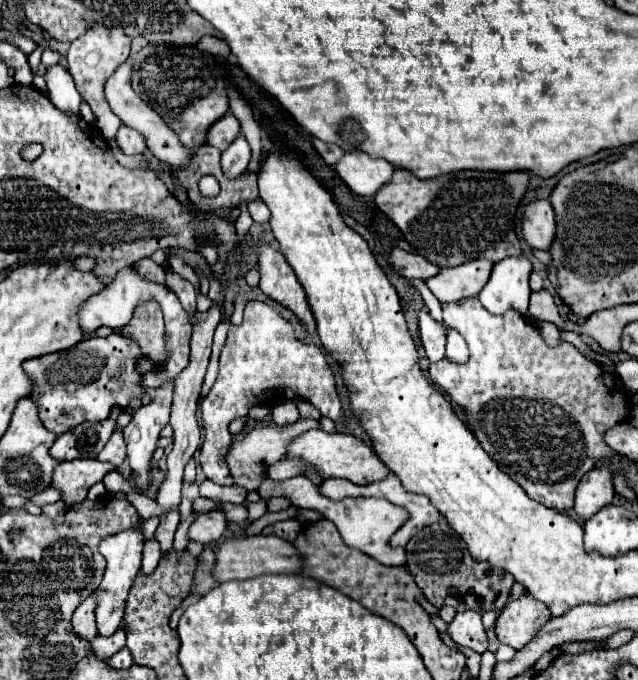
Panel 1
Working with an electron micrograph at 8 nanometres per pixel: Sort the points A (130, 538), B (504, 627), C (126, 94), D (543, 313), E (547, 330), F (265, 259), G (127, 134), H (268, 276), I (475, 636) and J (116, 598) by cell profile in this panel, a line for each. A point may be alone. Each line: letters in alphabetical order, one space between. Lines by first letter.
A J
B
C
D
E
F H
G
I

